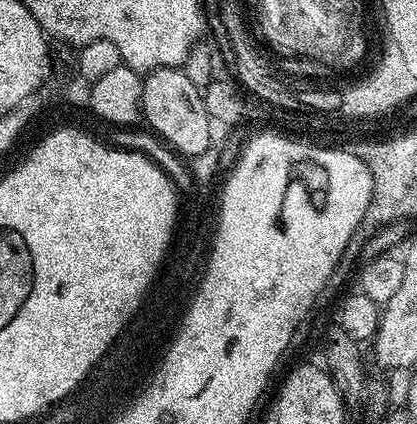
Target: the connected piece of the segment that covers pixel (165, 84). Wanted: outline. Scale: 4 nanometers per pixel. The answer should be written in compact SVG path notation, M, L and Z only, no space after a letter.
M157 67L143 79L141 109L144 122L149 122L148 130L157 139L164 141L181 157L192 157L203 153L211 145L209 127L211 120L205 108L204 94L176 67Z

